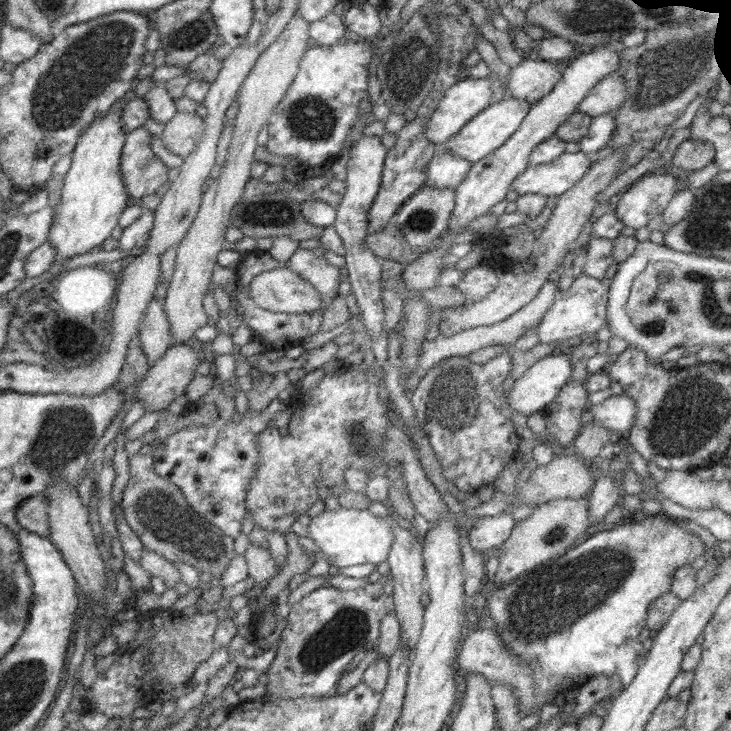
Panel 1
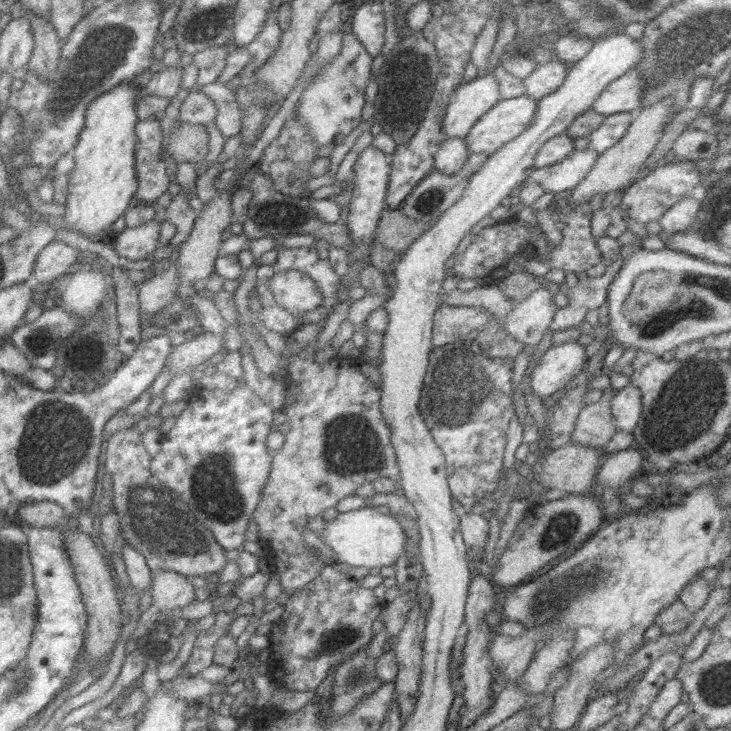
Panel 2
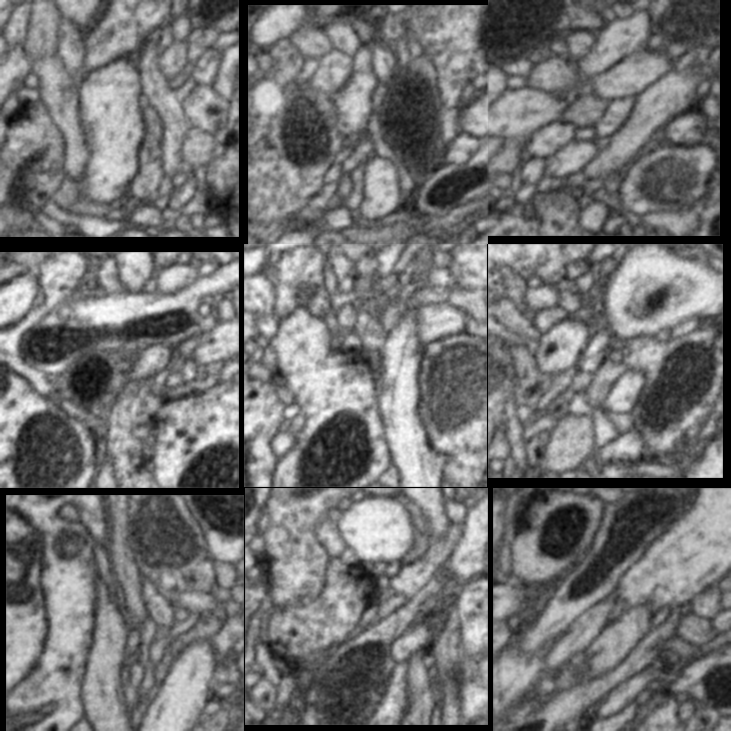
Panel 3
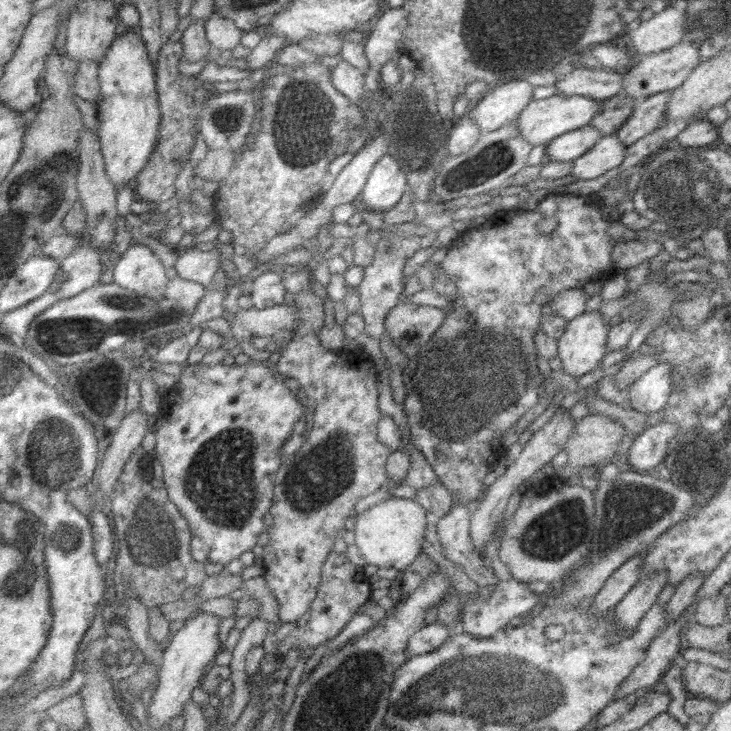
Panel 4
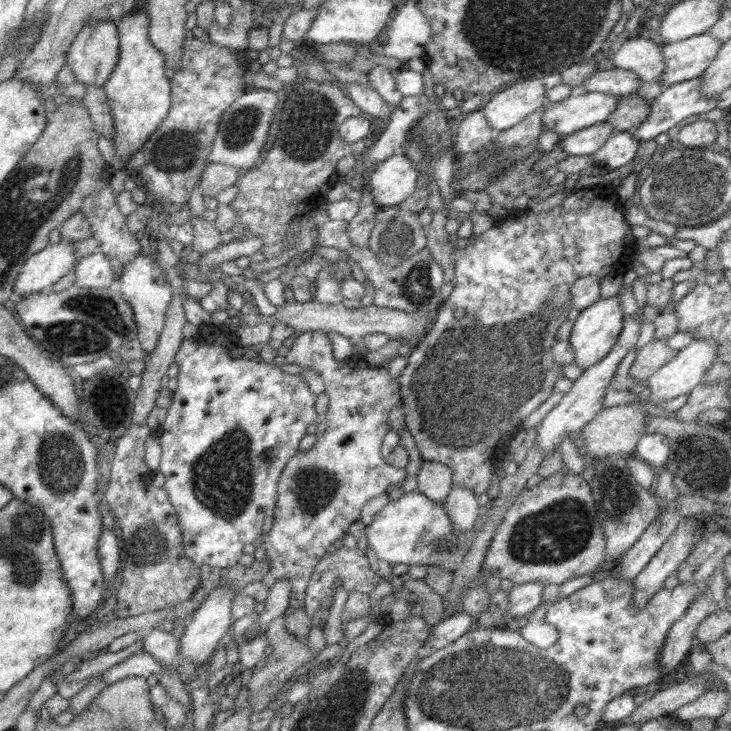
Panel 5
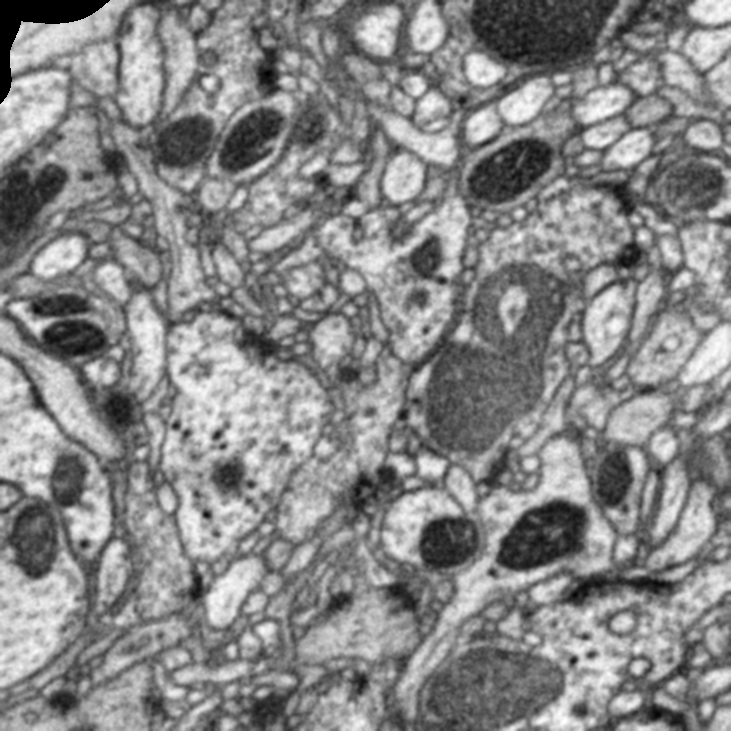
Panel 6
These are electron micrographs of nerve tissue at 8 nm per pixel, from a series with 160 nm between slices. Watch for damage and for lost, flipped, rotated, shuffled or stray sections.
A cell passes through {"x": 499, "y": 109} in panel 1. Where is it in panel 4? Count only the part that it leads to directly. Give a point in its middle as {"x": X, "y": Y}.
{"x": 542, "y": 120}

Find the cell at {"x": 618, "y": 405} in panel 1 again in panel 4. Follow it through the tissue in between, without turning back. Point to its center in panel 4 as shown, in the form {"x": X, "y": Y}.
{"x": 650, "y": 393}

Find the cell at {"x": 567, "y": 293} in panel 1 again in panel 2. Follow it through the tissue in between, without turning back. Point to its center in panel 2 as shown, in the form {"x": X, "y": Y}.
{"x": 590, "y": 294}

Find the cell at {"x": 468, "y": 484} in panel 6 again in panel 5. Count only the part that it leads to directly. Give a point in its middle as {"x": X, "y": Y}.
{"x": 461, "y": 504}

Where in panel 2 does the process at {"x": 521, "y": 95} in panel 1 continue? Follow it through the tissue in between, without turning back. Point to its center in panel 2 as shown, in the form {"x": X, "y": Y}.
{"x": 547, "y": 77}

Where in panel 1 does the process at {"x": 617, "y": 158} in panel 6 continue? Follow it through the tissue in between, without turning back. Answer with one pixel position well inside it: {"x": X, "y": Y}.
{"x": 554, "y": 178}

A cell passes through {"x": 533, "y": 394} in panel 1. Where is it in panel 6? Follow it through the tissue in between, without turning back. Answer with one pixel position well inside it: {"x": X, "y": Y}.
{"x": 606, "y": 318}

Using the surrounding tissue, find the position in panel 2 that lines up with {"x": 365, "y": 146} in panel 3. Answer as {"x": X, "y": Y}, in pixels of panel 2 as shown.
{"x": 362, "y": 141}

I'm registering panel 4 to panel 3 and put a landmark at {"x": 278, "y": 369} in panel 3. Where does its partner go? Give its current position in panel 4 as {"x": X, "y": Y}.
{"x": 278, "y": 370}

